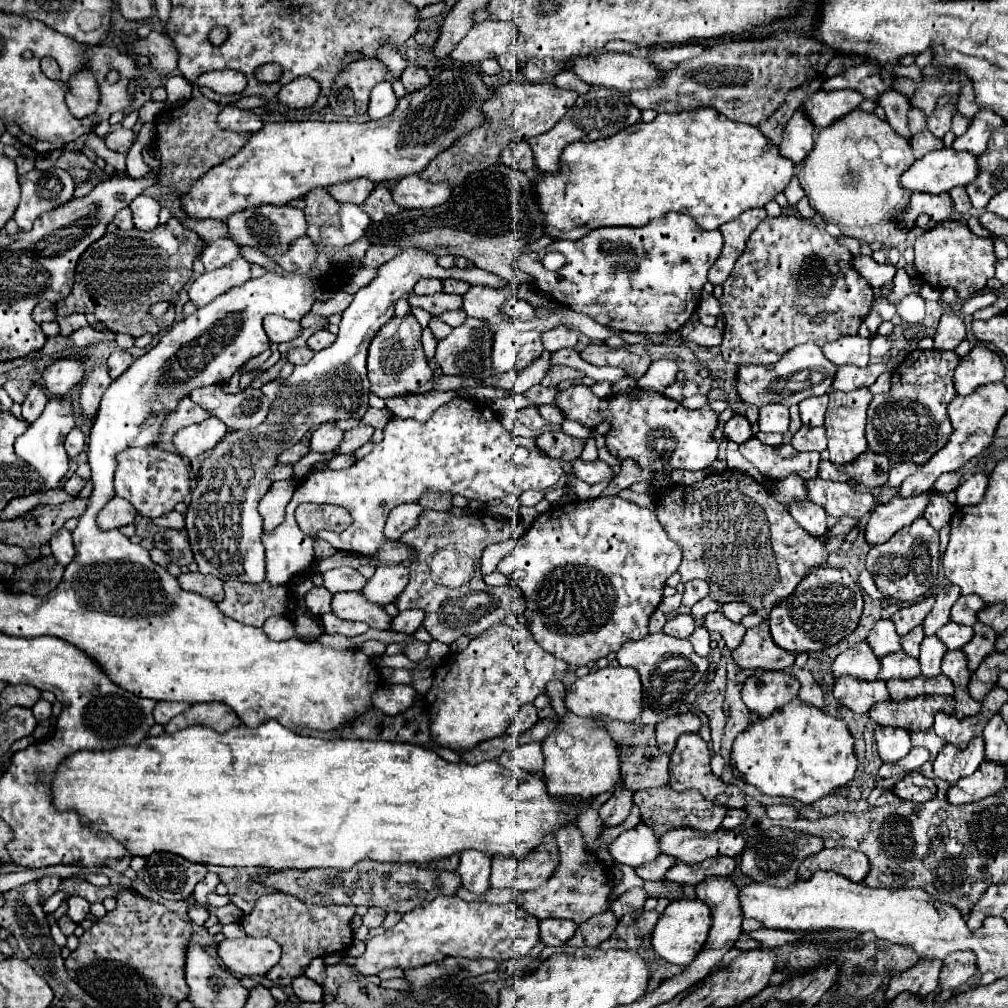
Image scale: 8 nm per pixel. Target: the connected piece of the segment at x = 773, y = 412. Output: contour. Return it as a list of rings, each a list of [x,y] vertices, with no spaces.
[[[766,404],[760,410],[758,426],[762,432],[780,432],[784,434],[788,430],[788,408],[782,404]]]

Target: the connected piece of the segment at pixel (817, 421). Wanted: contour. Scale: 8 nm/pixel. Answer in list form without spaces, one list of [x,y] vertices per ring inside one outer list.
[[[818,396],[818,398],[806,398],[798,404],[800,418],[804,426],[822,426],[824,424],[824,414],[828,408],[828,396]]]

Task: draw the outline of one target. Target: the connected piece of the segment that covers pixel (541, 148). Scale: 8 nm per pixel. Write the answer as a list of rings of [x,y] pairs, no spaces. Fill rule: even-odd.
[[[590,86],[586,94],[578,96],[576,104],[566,112],[566,116],[552,130],[548,130],[548,132],[544,132],[536,138],[530,138],[528,144],[534,150],[538,170],[558,172],[560,154],[562,154],[566,144],[576,142],[576,140],[590,142],[590,140],[614,136],[616,132],[620,132],[628,126],[634,126],[638,120],[640,120],[640,110],[632,102],[628,102],[628,96],[624,92],[608,90],[608,88],[602,88],[602,86]]]

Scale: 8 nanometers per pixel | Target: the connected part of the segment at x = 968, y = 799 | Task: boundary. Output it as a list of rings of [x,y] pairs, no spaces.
[[[982,762],[980,768],[968,776],[960,778],[960,782],[952,784],[946,792],[948,804],[964,806],[972,802],[980,802],[992,794],[998,794],[1004,788],[1006,768],[994,762]]]

